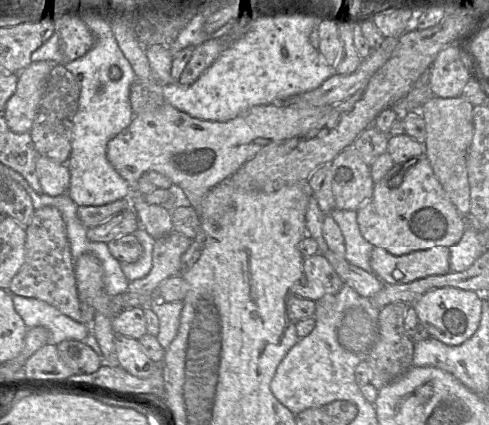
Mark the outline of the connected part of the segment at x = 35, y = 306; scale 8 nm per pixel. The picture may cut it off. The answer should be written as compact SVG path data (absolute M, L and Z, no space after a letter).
M11 294L11 298L27 329L42 326L49 331L48 344L57 345L64 340L82 341L102 358L99 344L88 325L72 320L44 301L16 294Z

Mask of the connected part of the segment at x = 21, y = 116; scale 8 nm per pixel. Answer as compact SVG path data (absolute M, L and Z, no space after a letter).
M48 61L31 62L18 73L16 91L3 112L11 131L30 132L52 67L53 64Z

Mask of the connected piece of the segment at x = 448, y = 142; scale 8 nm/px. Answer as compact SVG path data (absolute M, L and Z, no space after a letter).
M432 96L420 108L425 122L425 156L445 194L462 216L470 215L470 186L467 174L467 153L473 138L473 105L463 97Z

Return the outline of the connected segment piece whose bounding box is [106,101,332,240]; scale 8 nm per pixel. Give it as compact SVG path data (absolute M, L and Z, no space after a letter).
M167 101L155 110L142 111L134 115L130 125L112 138L107 144L107 158L130 187L131 208L136 213L139 227L154 239L160 239L173 231L171 211L163 205L148 203L138 190L138 180L148 171L159 172L168 177L185 193L193 208L200 211L205 195L218 184L226 181L245 162L253 159L271 144L307 134L310 129L327 115L332 106L296 106L288 103L271 103L252 106L228 121L210 121L191 117Z

